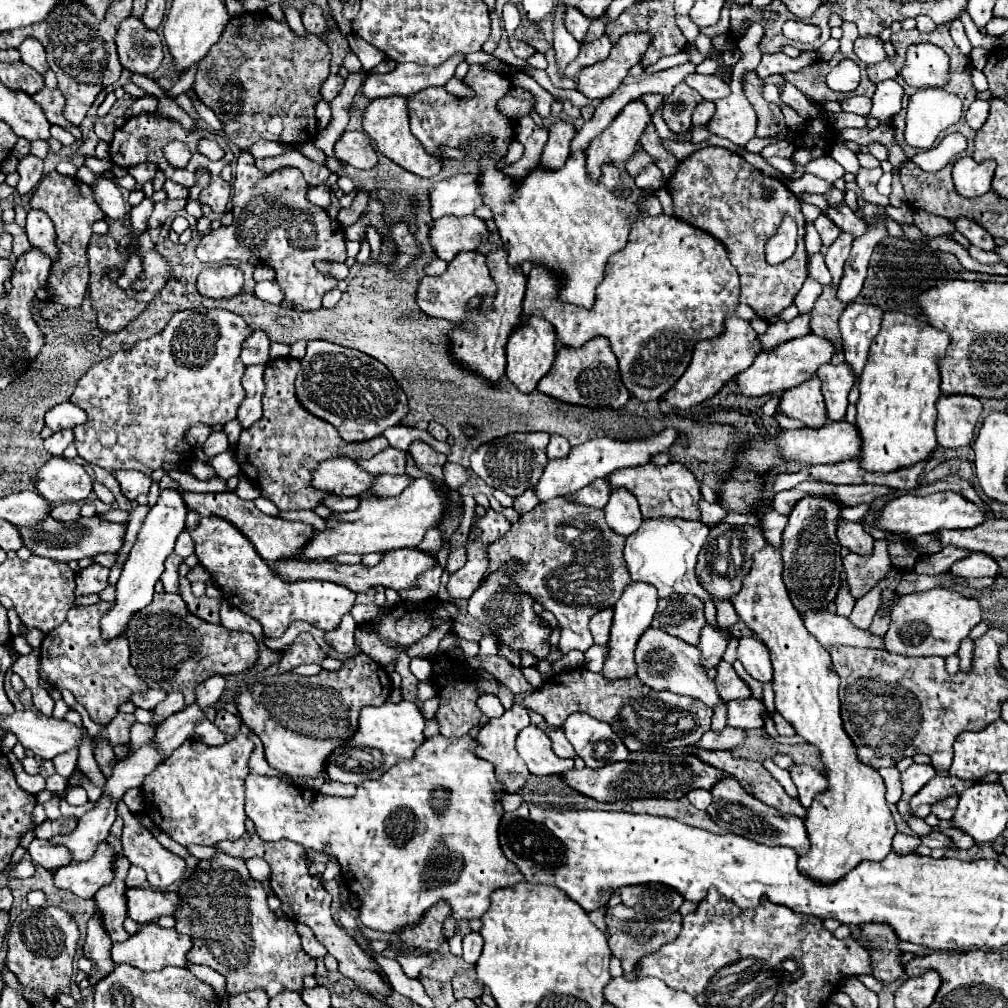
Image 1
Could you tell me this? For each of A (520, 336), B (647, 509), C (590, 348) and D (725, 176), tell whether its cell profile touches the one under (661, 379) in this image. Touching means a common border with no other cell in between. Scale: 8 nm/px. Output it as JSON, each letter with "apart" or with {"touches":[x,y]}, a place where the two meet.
{"A":{"touches":[549,322]},"B":"apart","C":{"touches":[612,353]},"D":{"touches":[720,243]}}

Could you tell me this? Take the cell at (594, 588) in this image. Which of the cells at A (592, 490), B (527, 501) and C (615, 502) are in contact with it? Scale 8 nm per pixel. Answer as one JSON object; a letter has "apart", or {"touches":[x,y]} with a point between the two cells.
{"A":{"touches":[581,504]},"B":{"touches":[531,509]},"C":{"touches":[610,527]}}

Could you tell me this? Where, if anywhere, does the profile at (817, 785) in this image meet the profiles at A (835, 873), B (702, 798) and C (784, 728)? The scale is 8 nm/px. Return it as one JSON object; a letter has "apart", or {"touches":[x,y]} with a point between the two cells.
{"A":{"touches":[820,793]},"B":"apart","C":"apart"}

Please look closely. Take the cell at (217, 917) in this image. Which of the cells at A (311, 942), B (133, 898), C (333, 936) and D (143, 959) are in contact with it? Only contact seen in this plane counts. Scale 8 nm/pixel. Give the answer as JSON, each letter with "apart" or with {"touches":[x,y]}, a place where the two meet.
{"A":{"touches":[301,942]},"B":{"touches":[179,903]},"C":{"touches":[231,855]},"D":{"touches":[190,939]}}

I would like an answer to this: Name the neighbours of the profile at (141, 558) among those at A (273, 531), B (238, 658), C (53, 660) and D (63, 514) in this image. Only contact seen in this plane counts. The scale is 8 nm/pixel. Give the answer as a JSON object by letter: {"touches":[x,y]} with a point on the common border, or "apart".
{"A":{"touches":[183,501]},"B":{"touches":[136,613]},"C":{"touches":[99,629]},"D":"apart"}

